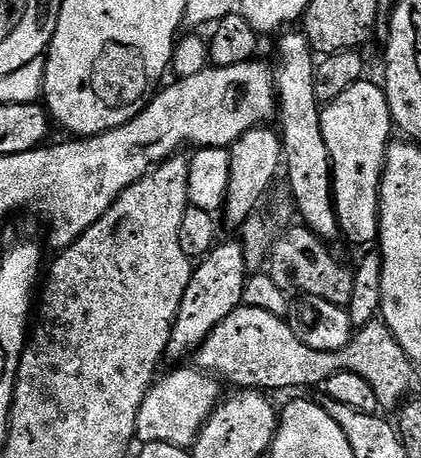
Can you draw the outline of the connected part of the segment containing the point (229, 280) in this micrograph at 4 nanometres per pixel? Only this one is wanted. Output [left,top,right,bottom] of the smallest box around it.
[165,242,248,365]

